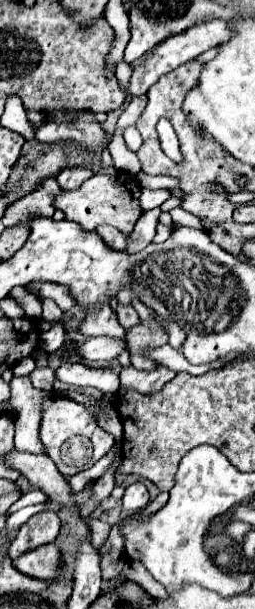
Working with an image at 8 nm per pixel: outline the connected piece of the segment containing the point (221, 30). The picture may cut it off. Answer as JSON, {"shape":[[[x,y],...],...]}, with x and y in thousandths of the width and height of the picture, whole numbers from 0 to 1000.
{"shape":[[[839,31],[839,34],[808,34],[808,41],[761,41],[761,48],[729,48],[729,54],[698,54],[682,61],[659,61],[525,120],[510,130],[510,153],[533,156],[565,156],[588,140],[604,140],[643,120],[769,97],[776,90],[792,90],[800,84],[816,84],[839,74],[863,74],[871,67],[894,67],[902,61],[918,61],[918,48],[902,48],[902,38],[878,31]]]}

